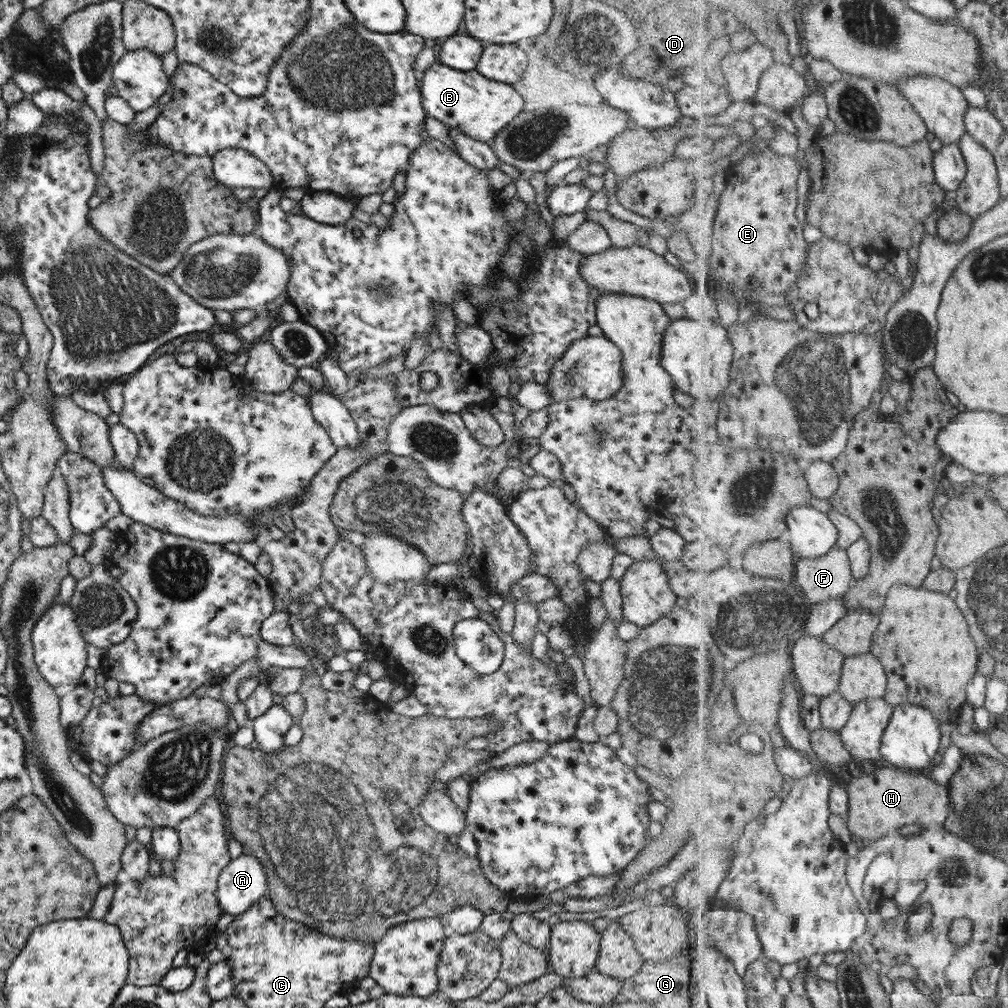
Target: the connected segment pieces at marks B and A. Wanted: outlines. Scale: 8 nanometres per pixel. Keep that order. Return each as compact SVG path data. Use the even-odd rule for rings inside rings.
M436 60L424 72L423 75L421 74L421 77L417 77L417 82L420 90L421 108L423 108L425 116L433 117L435 120L442 122L447 128L457 129L475 140L488 145L491 144L495 133L522 112L522 98L511 85L485 78L475 69L461 72L449 68Z
M239 855L221 869L216 897L220 911L231 916L245 912L266 894L263 867L253 855Z

